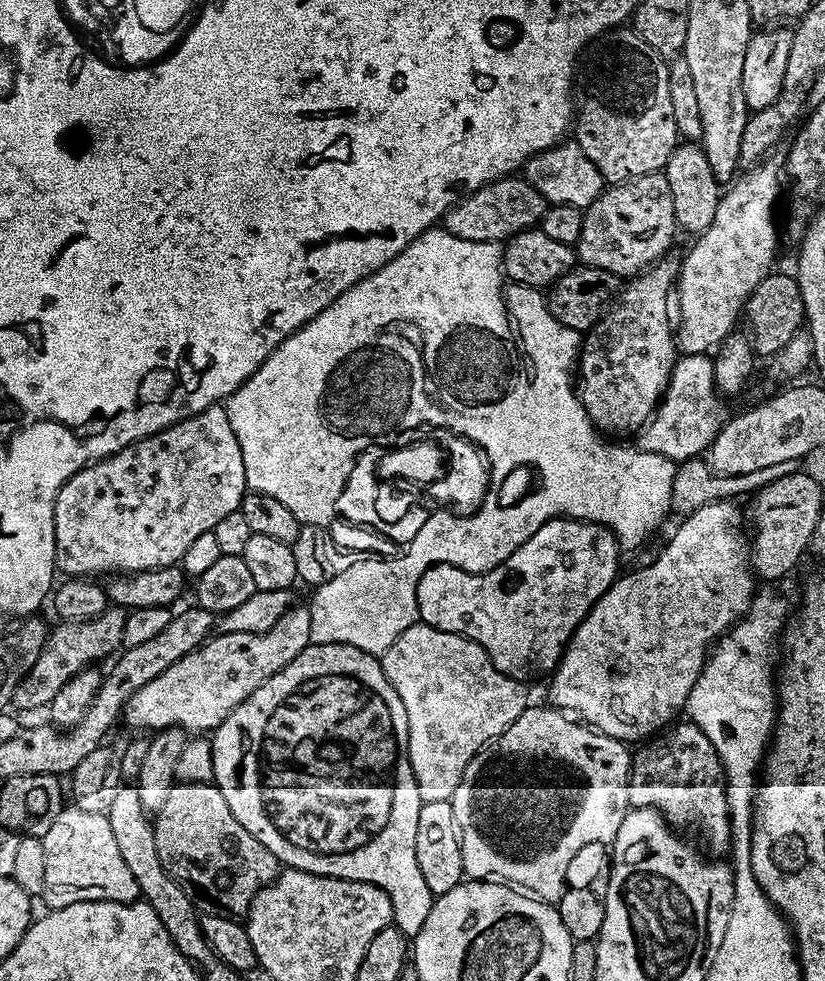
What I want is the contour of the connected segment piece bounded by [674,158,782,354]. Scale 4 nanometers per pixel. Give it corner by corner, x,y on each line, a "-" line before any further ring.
768,158
759,166
747,169
743,175
731,185
733,188
729,192
727,189
721,195
714,222
699,235
697,240
700,241
689,250
684,264
682,260
679,267
678,327
674,335
681,353
708,354
719,346
737,327
736,319
742,316
756,287
773,271
776,243
780,240
779,234
776,233
776,199
780,196
782,168
781,165
779,168
772,158

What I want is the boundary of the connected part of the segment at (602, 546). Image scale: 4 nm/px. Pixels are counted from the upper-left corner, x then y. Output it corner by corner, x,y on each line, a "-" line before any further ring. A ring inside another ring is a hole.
571,518
548,520
537,532
530,534
530,538
522,542
506,562
488,572
467,572
452,564
430,566
416,587
416,614
423,623
438,630
478,642
478,646
486,650
490,662
510,678
529,682
539,676
547,677
560,665
564,649
577,626
616,581
621,571
620,555
622,549
615,534
604,524

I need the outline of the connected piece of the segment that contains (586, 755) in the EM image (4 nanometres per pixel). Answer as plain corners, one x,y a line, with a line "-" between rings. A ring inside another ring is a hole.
529,706
520,717
496,740
491,740
480,753
477,754
466,766
462,774
462,782
458,782
458,790
452,795
452,809
454,810
454,822
456,829
460,831
460,849
462,850
462,866
465,877
474,880
486,880
495,878
500,882
507,882
525,893
531,894
537,900
545,902
558,902
564,897
566,885
569,883
568,871
572,868
572,859
583,848
591,844
607,845
618,834
618,826
622,826
622,818
630,810
628,802
628,770
632,767
630,748
623,740
615,740
596,731
595,728
573,718
569,713
555,707
536,708

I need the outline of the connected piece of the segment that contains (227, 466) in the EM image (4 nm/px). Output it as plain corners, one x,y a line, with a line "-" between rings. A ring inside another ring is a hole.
204,406
197,416
189,420
180,420
161,427
159,432
154,432
142,440
135,440
133,444
127,444
121,452
112,456
105,456
103,460
84,465
75,472
68,481
58,490
52,521
56,523
56,566
61,573
72,578
92,578
95,572
108,572
107,574
131,574
133,572
145,572
151,568
170,568
179,565
184,559
186,549
198,534
211,532
226,514
234,514
240,511
240,503
246,489
250,484
250,477
244,470
244,455
238,446
238,438
234,438
234,430
230,426
227,407

